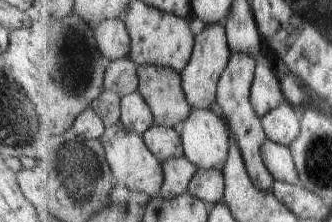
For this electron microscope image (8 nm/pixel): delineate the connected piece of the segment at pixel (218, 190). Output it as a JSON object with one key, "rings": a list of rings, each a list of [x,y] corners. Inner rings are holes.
{"rings":[[[201,169],[192,180],[189,192],[209,203],[222,203],[227,192],[225,172],[217,169]]]}

